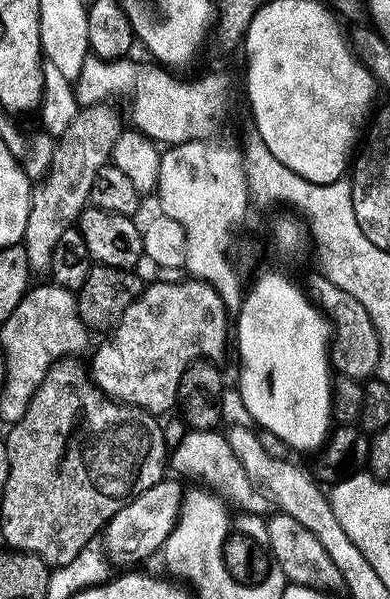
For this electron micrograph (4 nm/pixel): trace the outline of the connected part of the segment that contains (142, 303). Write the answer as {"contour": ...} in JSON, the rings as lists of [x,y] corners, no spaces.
{"contour":[[[186,280],[187,282],[157,282],[146,285],[145,291],[138,296],[131,304],[131,308],[127,308],[127,312],[123,312],[121,317],[121,325],[112,331],[111,336],[97,350],[97,355],[93,358],[93,366],[91,362],[91,378],[98,390],[102,393],[112,396],[116,401],[130,406],[140,406],[142,410],[149,411],[154,416],[161,416],[164,410],[174,409],[175,403],[178,401],[177,389],[181,386],[181,377],[191,363],[198,360],[217,360],[220,354],[225,350],[225,341],[231,338],[231,314],[225,309],[224,302],[219,296],[219,292],[206,282],[196,280]]]}

